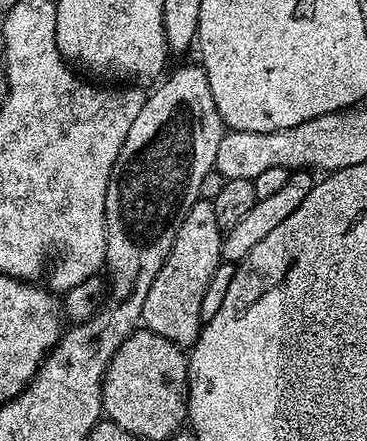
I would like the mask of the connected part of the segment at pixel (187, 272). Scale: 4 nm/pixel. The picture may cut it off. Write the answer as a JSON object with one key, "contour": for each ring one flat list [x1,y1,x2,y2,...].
{"contour":[[197,200,195,206,191,206,183,226,179,226,171,254,167,254,159,274,155,274,155,282,151,282,151,290,147,290,141,324,148,331,167,338,184,349,196,342,203,327,201,311,203,294,207,294,207,282,211,282,211,274,215,274,215,270,223,262,222,243,223,229,219,222,215,222,212,200]]}

